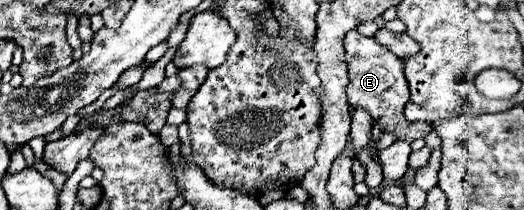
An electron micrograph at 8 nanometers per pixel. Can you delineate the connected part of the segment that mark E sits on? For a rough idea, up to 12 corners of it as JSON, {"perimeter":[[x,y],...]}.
{"perimeter":[[345,36],[347,98],[403,142],[433,124],[407,122],[403,62],[375,38]]}

